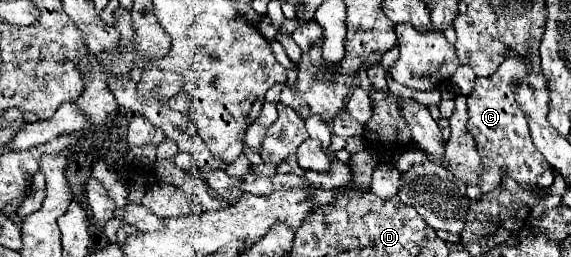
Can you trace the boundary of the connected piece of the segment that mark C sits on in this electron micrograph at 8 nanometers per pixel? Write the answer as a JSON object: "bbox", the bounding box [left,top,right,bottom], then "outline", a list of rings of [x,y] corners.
{"bbox":[468,53,554,187],"outline":[[[510,53],[510,57],[498,67],[496,73],[492,73],[490,77],[478,77],[472,95],[468,97],[468,131],[476,139],[478,153],[492,159],[500,159],[500,163],[506,165],[508,175],[514,181],[532,187],[550,187],[554,183],[552,167],[548,165],[548,161],[544,161],[544,157],[540,157],[540,153],[536,153],[526,117],[514,99],[514,85],[526,73],[526,61],[516,53]]]}

